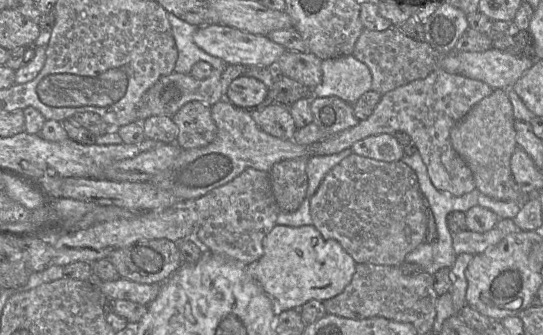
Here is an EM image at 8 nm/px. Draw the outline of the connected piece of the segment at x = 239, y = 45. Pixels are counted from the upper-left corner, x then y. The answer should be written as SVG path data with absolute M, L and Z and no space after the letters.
M223 24L199 26L194 33L195 44L208 54L221 58L228 65L247 65L274 69L280 56L287 50L265 35L256 35Z

